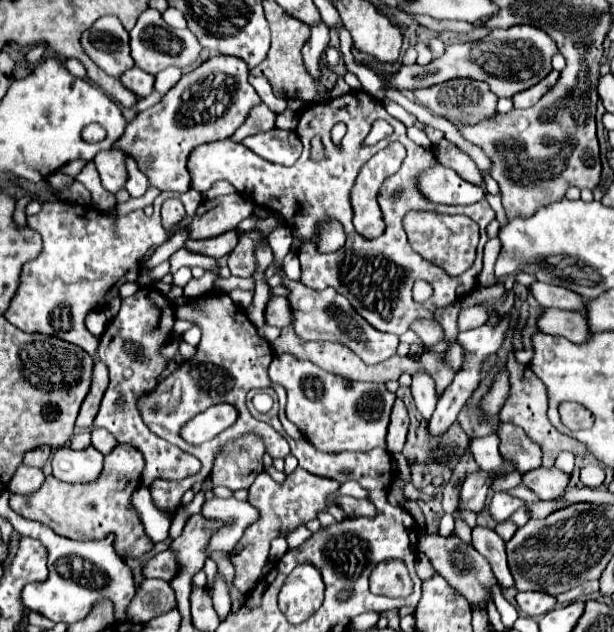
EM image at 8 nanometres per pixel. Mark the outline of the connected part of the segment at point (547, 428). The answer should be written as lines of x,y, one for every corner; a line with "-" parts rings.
509,356
509,360
507,360
507,370
509,370
509,374
511,374
511,380
509,380
509,382
511,382
511,396
509,396
507,404
505,404
505,408
501,410
499,420
521,426
521,428
527,432
527,436
529,436
535,444
541,446
541,450
543,450
543,466
545,466
545,468
551,468
551,466
555,464
555,456
557,456
559,452
565,452
565,450
567,450
567,452
573,452
575,456
585,456
585,454
589,454
589,450
585,448
585,444
581,444
579,440
567,438
565,434
557,432
557,430
551,426
551,422
549,422
547,414
545,414
547,406
541,408
541,410
537,408
537,394
547,394
547,392
545,392
545,384
541,384
541,380
537,380
537,376
531,372
531,368
525,366
525,364
519,364
519,362
515,360
515,356

